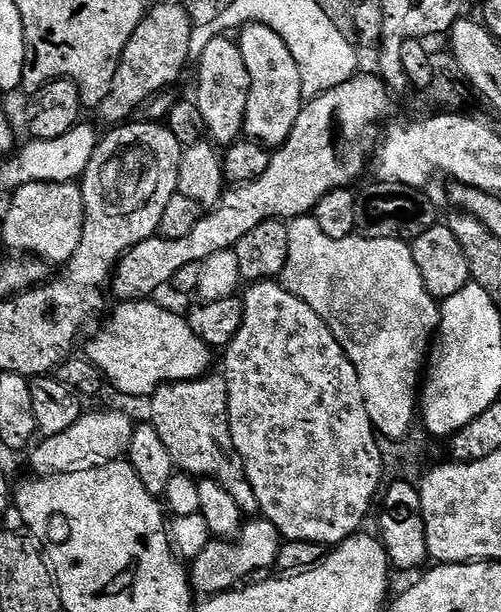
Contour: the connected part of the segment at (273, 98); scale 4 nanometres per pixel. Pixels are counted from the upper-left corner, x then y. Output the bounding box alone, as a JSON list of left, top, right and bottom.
[239,23,303,148]

